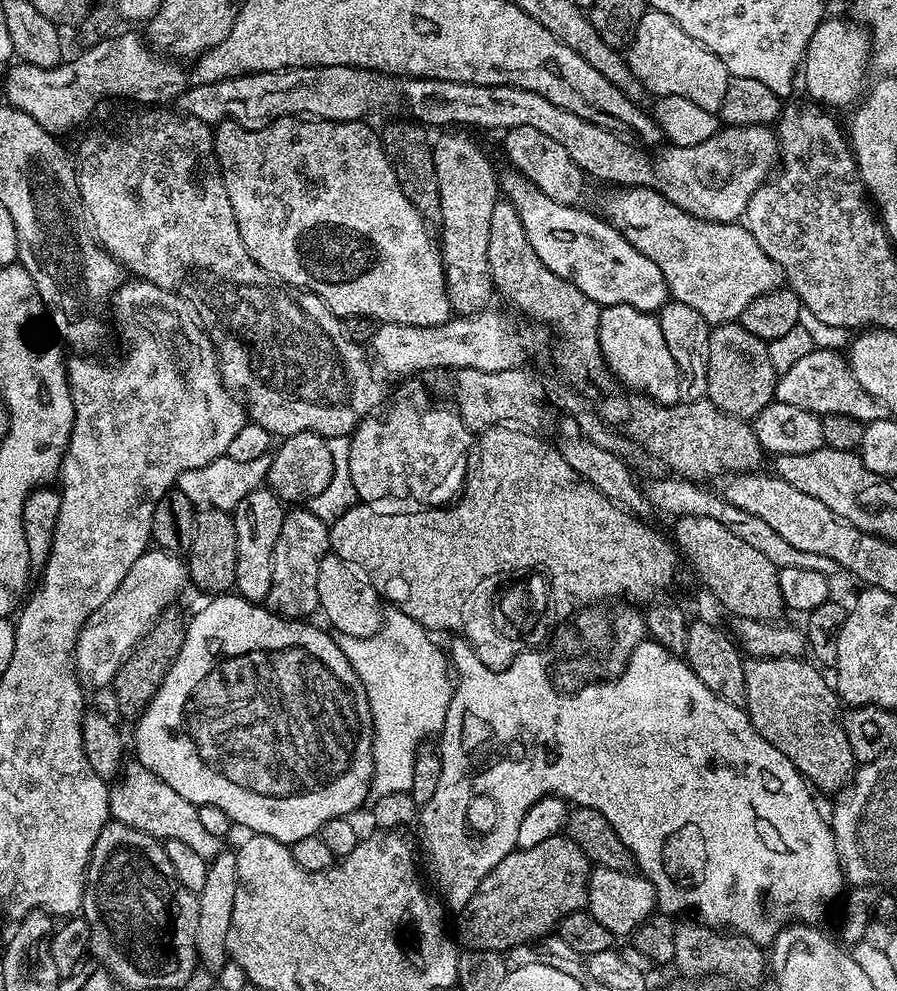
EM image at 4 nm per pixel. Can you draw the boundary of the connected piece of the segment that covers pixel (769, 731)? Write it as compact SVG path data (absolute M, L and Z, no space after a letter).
M795 656L749 659L744 666L743 707L754 730L782 750L813 789L836 794L852 783L858 761L846 738L842 701L819 671L815 663Z

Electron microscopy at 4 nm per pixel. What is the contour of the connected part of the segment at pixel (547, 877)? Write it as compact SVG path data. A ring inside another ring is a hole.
M567 834L506 854L506 858L482 878L470 902L458 913L459 943L465 949L507 954L514 946L530 944L549 935L560 921L587 905L589 871L586 854L582 854Z

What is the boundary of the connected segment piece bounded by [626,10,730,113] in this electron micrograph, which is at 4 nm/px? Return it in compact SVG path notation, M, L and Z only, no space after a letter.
M645 11L627 46L626 59L630 70L649 93L656 92L657 97L690 98L694 106L702 106L702 110L707 112L719 113L730 79L728 68L719 56L690 38L686 30L682 30L682 26L674 22L674 18L661 12Z

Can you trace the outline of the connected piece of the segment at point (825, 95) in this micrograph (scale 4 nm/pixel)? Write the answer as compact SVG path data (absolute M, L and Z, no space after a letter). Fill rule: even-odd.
M855 19L821 20L818 30L808 43L802 65L802 84L808 87L807 95L819 105L829 109L844 108L860 96L860 87L864 84L864 75L870 72L870 53L872 41L868 29Z

